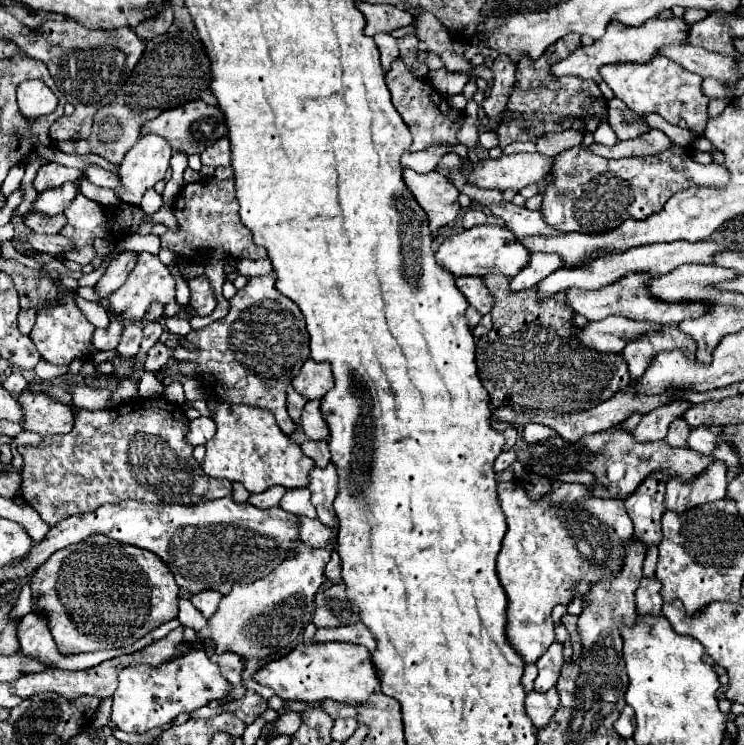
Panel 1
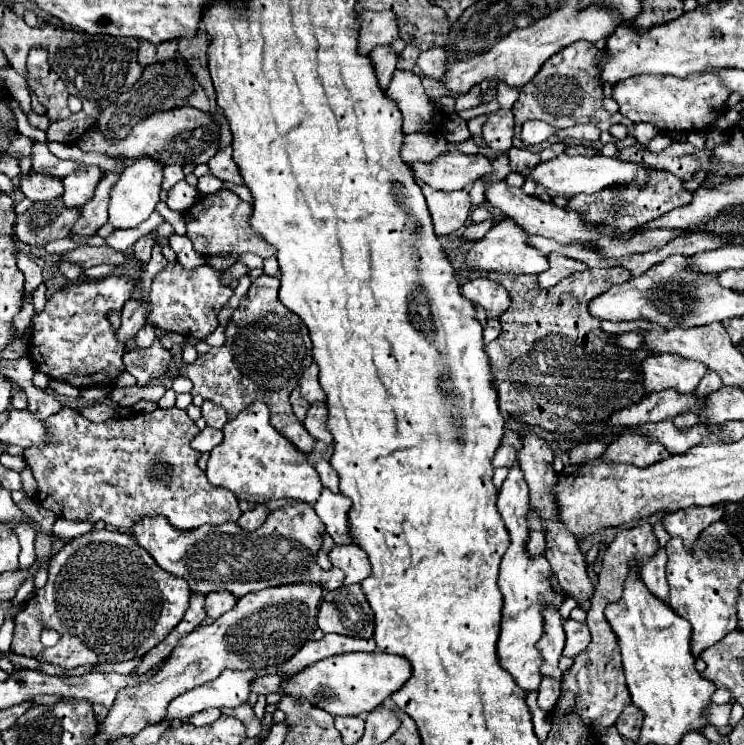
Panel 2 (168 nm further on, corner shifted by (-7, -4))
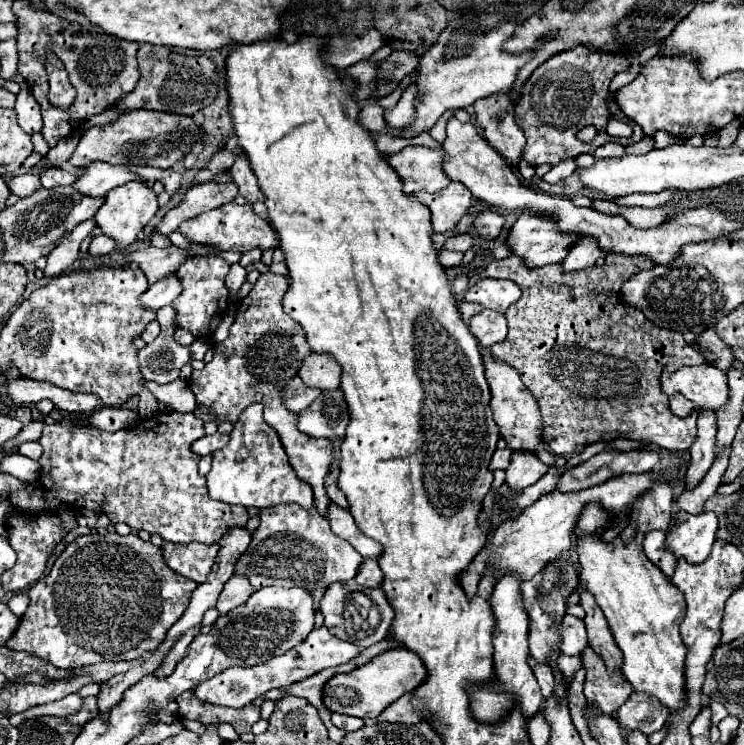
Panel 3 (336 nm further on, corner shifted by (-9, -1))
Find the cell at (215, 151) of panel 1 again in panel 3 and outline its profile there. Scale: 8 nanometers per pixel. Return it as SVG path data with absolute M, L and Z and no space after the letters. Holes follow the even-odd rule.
M243 153L237 155L233 167L229 167L229 169L225 171L225 175L239 187L239 193L241 193L249 203L253 203L253 201L263 201L263 193L261 193L261 189L259 189L259 185L257 185L257 177L255 177L255 173L251 171L249 161L247 161L247 157L245 157Z

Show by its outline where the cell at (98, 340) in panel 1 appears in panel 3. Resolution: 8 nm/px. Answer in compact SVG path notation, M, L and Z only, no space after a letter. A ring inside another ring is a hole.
M169 275L161 279L159 283L151 285L143 295L141 295L141 305L147 309L161 309L165 305L171 305L171 301L181 293L181 283L175 275Z

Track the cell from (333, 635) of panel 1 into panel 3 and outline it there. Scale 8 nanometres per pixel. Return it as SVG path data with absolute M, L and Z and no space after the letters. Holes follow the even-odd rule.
M327 627L313 629L311 635L299 647L293 647L285 655L273 657L263 665L231 667L227 671L221 671L213 679L207 679L207 681L199 683L193 689L193 693L199 701L207 701L207 703L213 703L213 705L245 707L251 701L255 701L257 697L261 697L263 693L267 693L269 689L279 689L279 687L297 683L297 681L301 681L301 679L305 679L305 677L309 677L317 671L323 671L327 667L337 667L341 663L347 663L347 661L355 659L355 655L359 655L359 651L361 651L361 647L355 647L353 643L335 639L335 635L331 635L331 631L327 631Z

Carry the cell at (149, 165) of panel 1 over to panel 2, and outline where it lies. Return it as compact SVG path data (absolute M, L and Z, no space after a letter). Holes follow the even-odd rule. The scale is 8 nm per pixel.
M139 158L137 162L129 164L117 184L111 190L111 200L109 200L109 224L113 228L135 228L143 220L151 216L155 210L155 204L159 202L159 192L161 192L161 180L163 180L163 166L159 162L153 162L153 158Z

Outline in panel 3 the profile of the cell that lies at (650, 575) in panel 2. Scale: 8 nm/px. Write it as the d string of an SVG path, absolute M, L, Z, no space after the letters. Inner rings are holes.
M651 531L645 535L643 539L643 549L649 557L649 561L653 565L657 565L665 577L671 577L677 565L675 555L667 549L667 541L665 541L665 533L663 531Z

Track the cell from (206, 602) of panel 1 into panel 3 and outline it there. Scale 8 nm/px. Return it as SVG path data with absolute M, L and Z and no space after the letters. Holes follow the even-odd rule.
M233 575L225 583L225 587L223 587L221 595L219 595L219 601L215 605L217 611L219 611L219 615L227 615L229 611L233 611L241 603L245 603L251 597L253 591L255 589L249 585L249 581L243 575Z

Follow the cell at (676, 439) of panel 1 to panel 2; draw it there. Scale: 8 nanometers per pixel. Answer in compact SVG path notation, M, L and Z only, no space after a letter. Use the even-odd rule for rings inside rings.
M693 410L683 412L683 414L677 414L677 416L673 418L673 424L677 424L677 428L689 428L689 426L693 426L693 424L697 424L697 422L699 422L699 416L697 416Z

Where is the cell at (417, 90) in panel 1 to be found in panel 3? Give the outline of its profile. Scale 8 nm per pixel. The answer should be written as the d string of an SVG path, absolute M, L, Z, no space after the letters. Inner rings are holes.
M411 83L399 103L393 109L385 111L385 123L391 127L411 127L413 119L415 119L415 97L417 97L417 85Z

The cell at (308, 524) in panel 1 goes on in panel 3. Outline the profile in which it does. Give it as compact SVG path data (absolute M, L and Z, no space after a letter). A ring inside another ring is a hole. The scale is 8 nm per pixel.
M363 559L357 575L355 575L357 585L361 587L381 587L383 573L379 569L379 563L375 559Z

